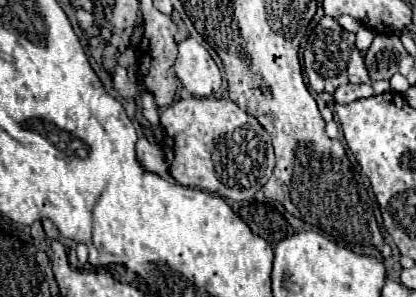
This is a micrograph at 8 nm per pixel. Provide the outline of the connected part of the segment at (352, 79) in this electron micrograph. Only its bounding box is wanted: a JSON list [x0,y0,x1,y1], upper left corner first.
[303,17,371,93]

